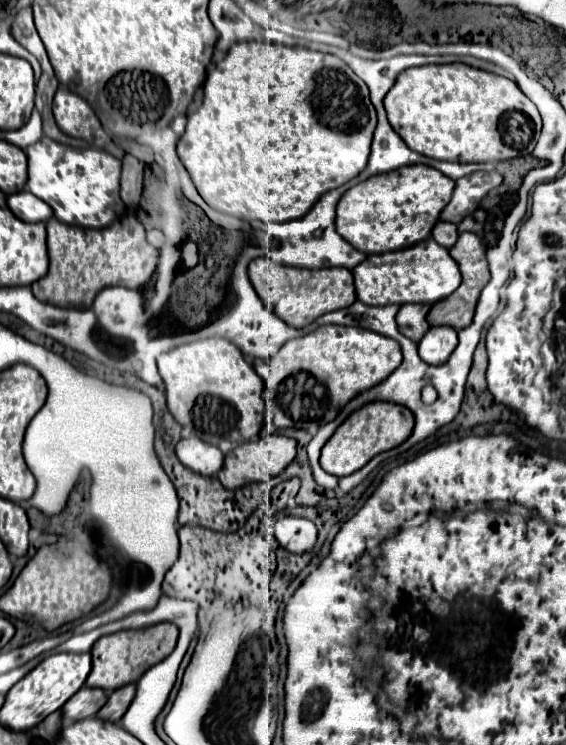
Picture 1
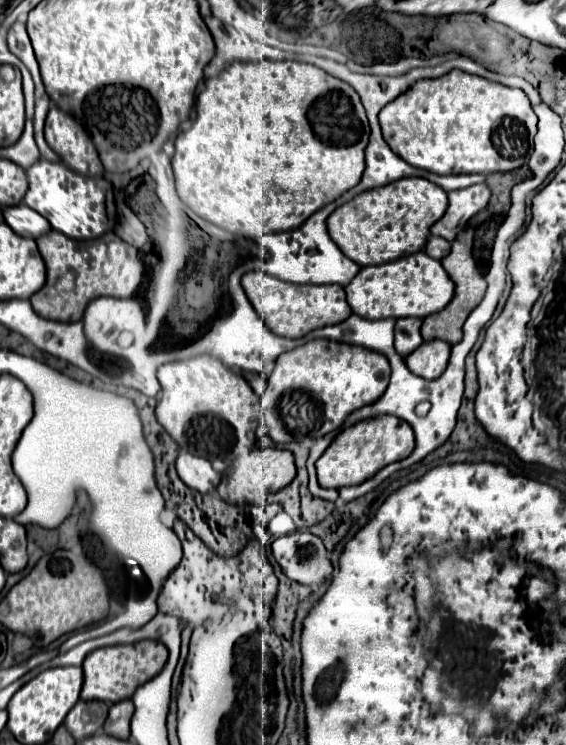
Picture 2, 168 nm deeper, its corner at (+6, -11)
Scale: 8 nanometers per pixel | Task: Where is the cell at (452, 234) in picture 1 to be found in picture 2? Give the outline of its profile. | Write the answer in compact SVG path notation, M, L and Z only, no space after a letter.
M430 235L428 241L426 241L424 251L426 251L430 257L434 257L434 259L444 259L444 257L450 253L450 243L448 243L446 239L442 239L442 237Z

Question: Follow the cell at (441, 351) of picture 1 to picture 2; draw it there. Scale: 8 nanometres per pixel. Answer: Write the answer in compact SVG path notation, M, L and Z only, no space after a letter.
M426 341L422 347L406 357L408 369L424 379L438 379L450 359L450 345L446 341Z

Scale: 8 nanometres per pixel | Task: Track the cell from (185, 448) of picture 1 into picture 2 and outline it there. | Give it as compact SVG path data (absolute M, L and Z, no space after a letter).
M180 451L176 459L176 471L188 487L200 493L208 493L220 483L220 473L212 467L212 463L204 457L190 455L188 451Z

